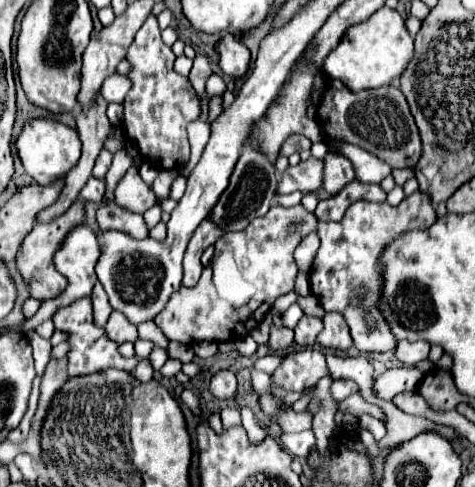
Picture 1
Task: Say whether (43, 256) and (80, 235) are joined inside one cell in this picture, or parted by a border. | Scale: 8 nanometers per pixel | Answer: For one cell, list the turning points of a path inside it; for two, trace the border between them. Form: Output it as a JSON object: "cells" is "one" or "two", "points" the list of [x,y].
{"cells":"two","points":[[42,301],[55,299],[65,291],[67,279],[57,272],[53,264],[53,256],[63,245],[67,234],[75,226],[80,226],[83,223]]}

